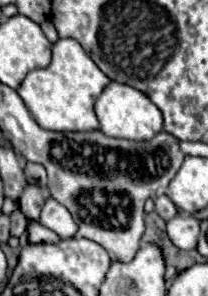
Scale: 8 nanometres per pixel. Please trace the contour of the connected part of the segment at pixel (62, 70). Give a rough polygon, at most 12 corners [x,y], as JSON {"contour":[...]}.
{"contour":[[73,38],[17,88],[43,128],[99,128],[109,78]]}

